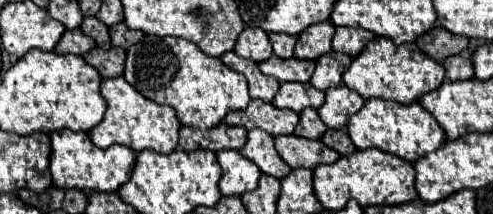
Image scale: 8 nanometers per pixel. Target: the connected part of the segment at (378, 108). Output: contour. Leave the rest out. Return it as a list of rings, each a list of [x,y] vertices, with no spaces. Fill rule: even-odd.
[[[368,98],[364,106],[354,116],[350,116],[350,124],[346,126],[346,130],[358,150],[378,148],[408,162],[416,162],[418,158],[426,156],[428,152],[434,152],[446,142],[444,130],[438,126],[434,116],[426,112],[418,102],[400,104],[386,102],[382,98]]]

